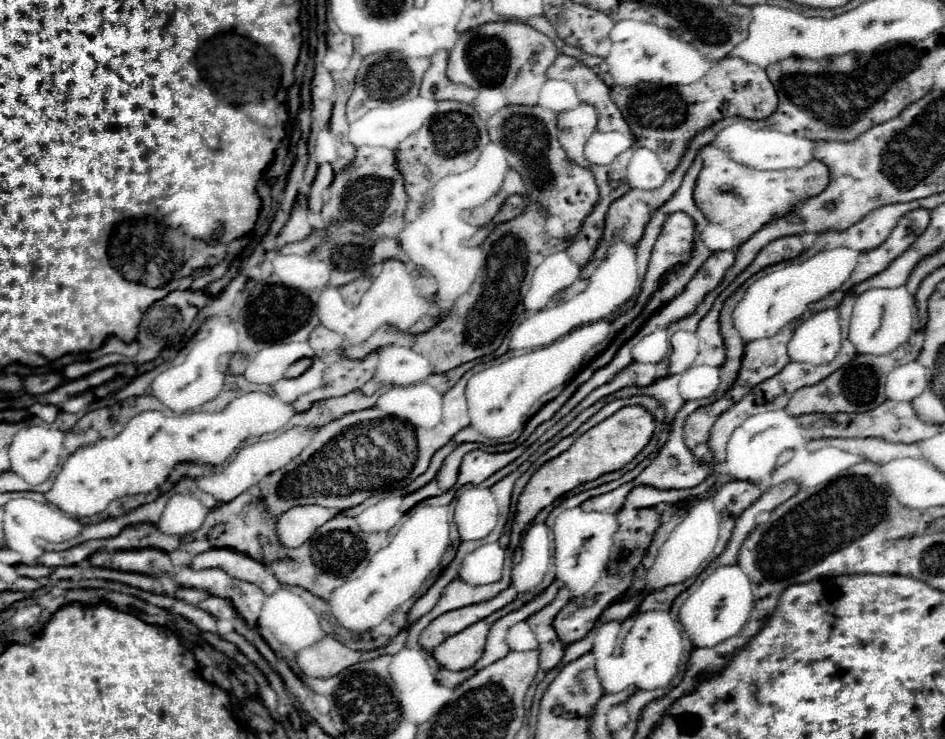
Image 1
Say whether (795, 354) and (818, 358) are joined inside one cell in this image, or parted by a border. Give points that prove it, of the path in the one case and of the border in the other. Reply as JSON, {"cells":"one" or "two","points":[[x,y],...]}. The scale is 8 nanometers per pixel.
{"cells":"one","points":[[807,354]]}

